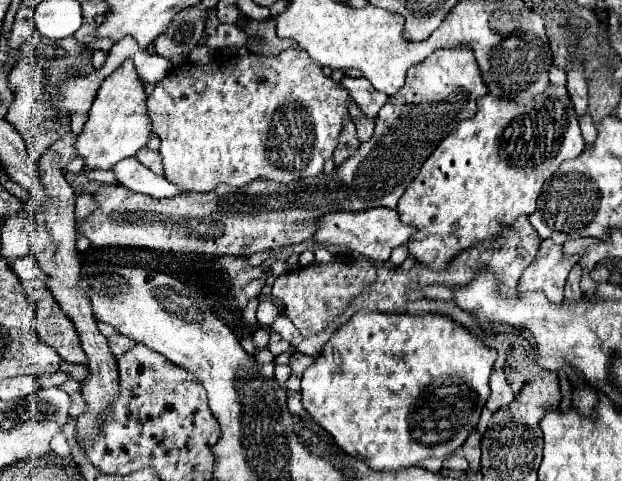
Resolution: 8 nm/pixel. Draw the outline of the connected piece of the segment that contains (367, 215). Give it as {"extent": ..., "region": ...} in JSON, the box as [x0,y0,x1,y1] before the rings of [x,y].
{"extent":[314,207,416,261],"region":[[[376,207],[376,209],[368,209],[368,211],[360,211],[360,213],[346,213],[346,211],[338,211],[338,213],[330,213],[324,215],[318,221],[318,229],[314,239],[318,243],[330,243],[330,245],[344,245],[368,259],[374,261],[388,261],[390,253],[394,247],[404,245],[410,241],[410,237],[416,233],[414,225],[402,223],[398,217],[396,209],[388,209],[388,207]]]}

